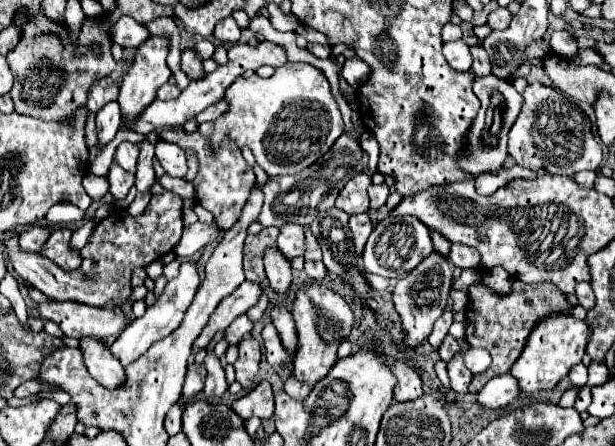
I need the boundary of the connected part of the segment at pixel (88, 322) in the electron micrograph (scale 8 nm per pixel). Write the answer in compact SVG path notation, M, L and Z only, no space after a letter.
M47 302L37 304L37 316L55 322L69 338L97 336L107 338L125 328L121 310L99 310L79 302Z

